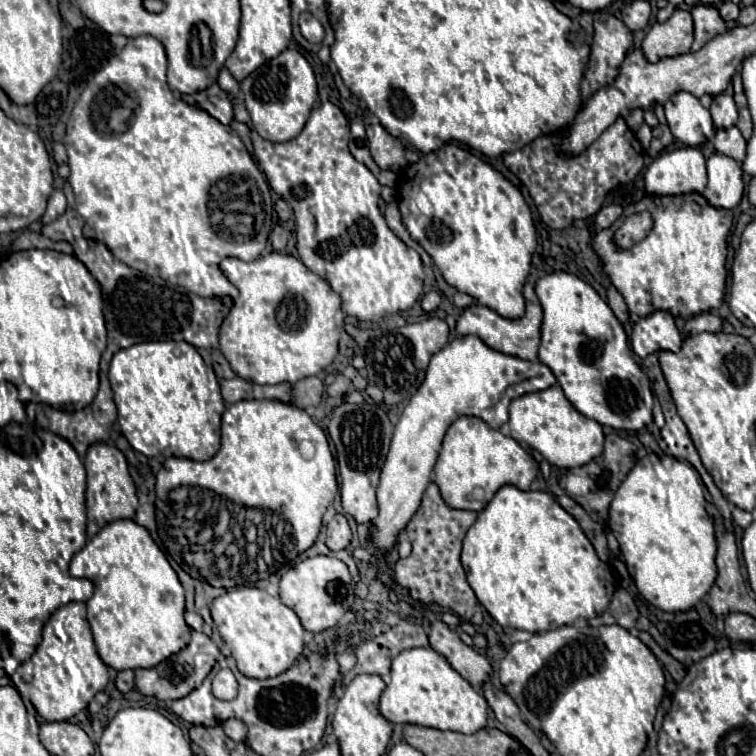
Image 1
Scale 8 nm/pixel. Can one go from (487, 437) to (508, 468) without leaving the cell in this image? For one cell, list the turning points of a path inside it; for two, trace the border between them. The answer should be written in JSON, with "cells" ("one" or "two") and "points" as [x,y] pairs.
{"cells":"one","points":[[492,452]]}

